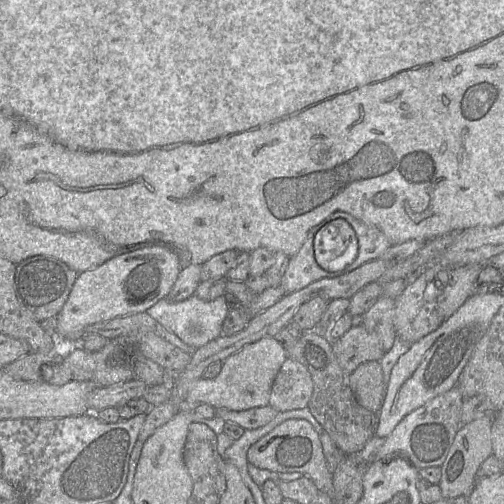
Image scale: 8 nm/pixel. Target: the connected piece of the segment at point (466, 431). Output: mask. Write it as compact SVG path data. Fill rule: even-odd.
M485 414L458 429L448 454L441 465L439 487L442 498L468 498L476 484L476 472L480 465L493 454L491 439L492 416Z

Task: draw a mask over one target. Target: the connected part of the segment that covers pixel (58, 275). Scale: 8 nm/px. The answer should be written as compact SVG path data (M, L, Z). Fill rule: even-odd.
M34 256L16 265L15 290L19 302L40 322L55 317L64 306L78 272L50 256Z

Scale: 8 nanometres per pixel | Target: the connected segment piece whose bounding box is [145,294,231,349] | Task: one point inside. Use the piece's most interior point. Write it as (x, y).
(195, 322)

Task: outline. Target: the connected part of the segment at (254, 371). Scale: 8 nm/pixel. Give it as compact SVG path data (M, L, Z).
M275 337L262 338L244 346L223 361L222 369L215 378L201 377L196 380L185 401L196 405L205 403L214 409L234 411L267 406L274 379L286 359L286 349Z

